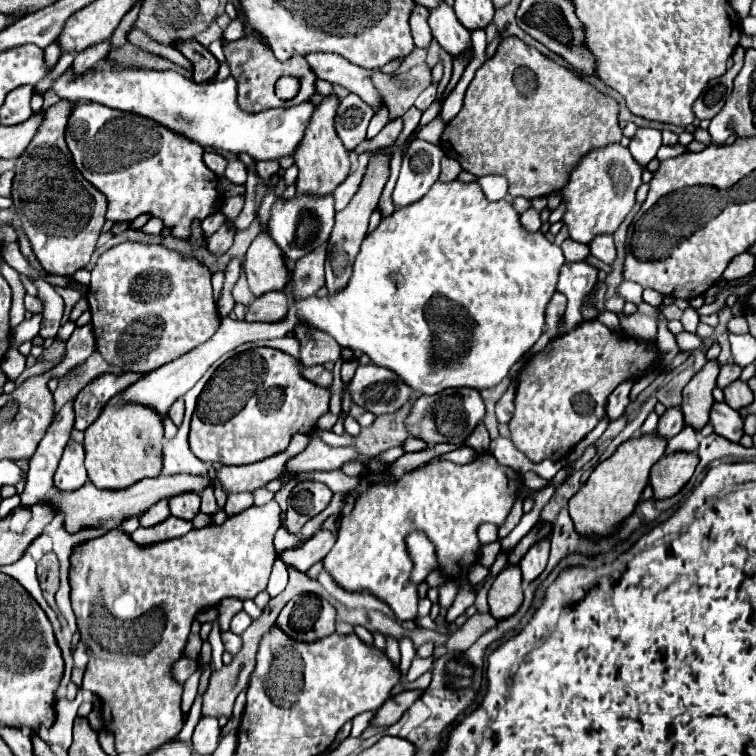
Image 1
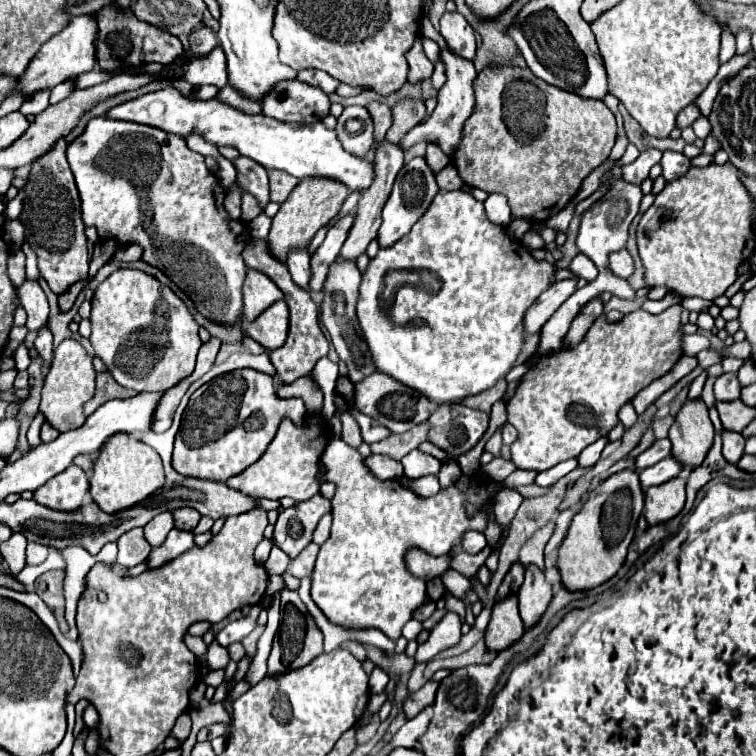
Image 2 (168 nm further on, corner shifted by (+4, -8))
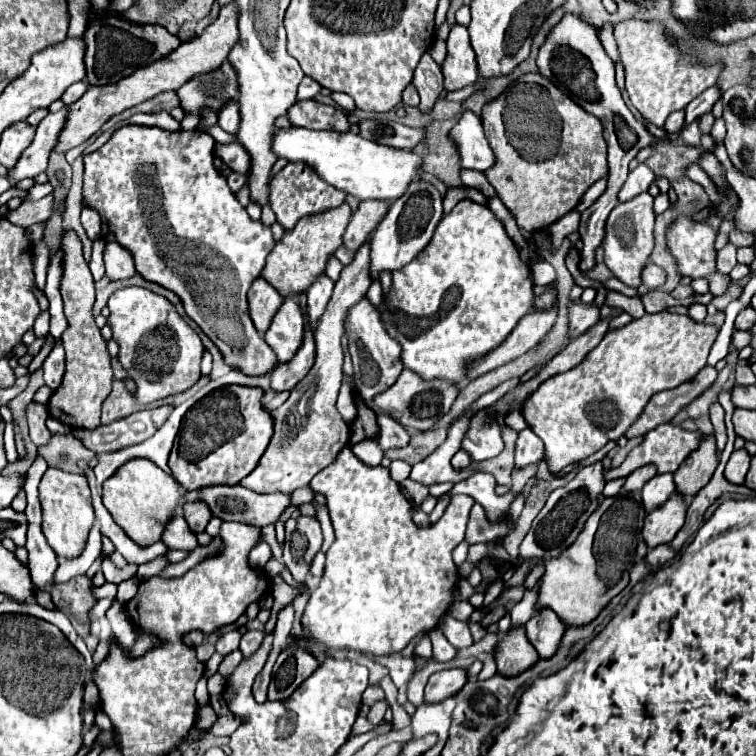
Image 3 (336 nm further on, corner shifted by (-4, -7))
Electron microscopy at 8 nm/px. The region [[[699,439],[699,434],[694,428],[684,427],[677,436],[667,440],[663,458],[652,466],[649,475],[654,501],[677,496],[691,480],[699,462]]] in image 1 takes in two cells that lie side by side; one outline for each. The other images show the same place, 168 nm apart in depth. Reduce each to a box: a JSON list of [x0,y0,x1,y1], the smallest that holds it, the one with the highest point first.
[[663,427,699,456],[649,453,698,501]]

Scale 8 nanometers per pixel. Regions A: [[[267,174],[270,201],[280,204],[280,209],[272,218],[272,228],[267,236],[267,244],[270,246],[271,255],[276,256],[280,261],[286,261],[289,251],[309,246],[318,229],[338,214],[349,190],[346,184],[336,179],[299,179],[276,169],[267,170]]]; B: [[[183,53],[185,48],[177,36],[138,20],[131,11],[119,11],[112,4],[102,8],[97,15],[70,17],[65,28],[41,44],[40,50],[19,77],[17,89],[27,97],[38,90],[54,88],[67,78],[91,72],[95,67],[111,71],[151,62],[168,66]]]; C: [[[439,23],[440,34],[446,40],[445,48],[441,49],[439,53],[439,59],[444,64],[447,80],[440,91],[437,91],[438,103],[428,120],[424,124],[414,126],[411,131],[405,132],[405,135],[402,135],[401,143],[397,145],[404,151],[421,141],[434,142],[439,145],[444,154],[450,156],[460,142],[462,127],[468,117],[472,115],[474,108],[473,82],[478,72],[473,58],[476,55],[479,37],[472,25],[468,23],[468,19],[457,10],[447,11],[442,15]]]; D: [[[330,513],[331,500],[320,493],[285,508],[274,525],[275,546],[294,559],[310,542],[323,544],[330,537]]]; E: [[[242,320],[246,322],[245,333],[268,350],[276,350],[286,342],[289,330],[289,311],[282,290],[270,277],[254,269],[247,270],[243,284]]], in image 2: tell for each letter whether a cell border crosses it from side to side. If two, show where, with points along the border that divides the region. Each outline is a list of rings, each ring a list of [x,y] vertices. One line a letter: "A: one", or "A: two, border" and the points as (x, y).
A: two, border (300, 179), (288, 197), (280, 204)
B: two, border (97, 15), (98, 31), (94, 40), (94, 58), (97, 66)
C: two, border (445, 47), (448, 47), (464, 58), (472, 60)
D: two, border (329, 515), (326, 514), (313, 529), (313, 540)
E: two, border (284, 299), (274, 301), (255, 318), (246, 323)

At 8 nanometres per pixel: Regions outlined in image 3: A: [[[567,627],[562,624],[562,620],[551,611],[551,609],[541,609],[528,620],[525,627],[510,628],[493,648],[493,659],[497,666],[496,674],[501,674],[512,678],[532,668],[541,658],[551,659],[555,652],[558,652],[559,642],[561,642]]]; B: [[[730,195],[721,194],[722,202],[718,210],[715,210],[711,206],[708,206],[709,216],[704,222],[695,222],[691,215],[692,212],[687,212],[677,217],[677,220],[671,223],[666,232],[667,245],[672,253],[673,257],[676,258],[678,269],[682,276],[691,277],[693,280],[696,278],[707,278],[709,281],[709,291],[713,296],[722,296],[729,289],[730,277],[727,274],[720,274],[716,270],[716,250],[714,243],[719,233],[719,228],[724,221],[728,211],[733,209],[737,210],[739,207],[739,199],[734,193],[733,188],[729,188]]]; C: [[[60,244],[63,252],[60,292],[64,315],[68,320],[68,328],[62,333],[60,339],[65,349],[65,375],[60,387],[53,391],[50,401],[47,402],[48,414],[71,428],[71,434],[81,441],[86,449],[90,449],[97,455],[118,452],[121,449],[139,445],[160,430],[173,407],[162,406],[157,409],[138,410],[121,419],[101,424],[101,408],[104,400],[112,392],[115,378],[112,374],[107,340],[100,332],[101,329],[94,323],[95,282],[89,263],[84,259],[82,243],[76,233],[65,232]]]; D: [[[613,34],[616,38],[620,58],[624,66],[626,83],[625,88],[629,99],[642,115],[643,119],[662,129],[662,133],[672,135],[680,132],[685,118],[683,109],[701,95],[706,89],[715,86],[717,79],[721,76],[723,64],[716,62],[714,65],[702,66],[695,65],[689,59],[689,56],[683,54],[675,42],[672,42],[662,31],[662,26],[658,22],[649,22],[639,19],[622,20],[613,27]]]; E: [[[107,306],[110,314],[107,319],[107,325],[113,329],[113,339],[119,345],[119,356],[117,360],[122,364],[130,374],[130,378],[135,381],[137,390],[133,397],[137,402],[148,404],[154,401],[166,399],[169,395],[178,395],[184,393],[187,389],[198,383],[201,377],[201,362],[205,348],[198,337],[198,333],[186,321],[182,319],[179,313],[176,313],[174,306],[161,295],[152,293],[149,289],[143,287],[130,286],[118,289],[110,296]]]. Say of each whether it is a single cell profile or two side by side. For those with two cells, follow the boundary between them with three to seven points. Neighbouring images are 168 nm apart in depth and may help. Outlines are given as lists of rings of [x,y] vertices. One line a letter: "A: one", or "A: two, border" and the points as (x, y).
A: two, border (525, 627), (525, 637), (540, 658)
B: one
C: two, border (101, 424), (92, 429), (71, 429)
D: two, border (682, 110), (673, 111), (664, 121), (662, 128)
E: one

